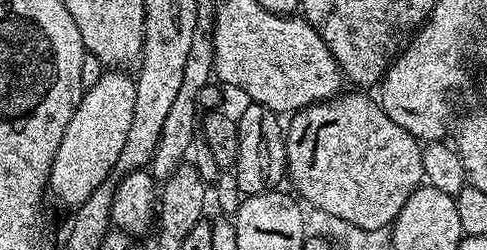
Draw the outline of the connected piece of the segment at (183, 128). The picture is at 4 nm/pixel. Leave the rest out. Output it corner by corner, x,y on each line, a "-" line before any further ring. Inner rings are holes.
197,38
191,46
190,56
187,58
187,64
183,69
183,84
179,89
179,94
172,100
171,110
168,111
167,118
164,119
162,134
159,135
159,142
155,146
154,156
150,162
149,170
153,173
156,181
165,181
178,166
186,163
195,144
195,133
199,128
197,95
199,90
203,90
203,86
211,83
214,76
212,39

